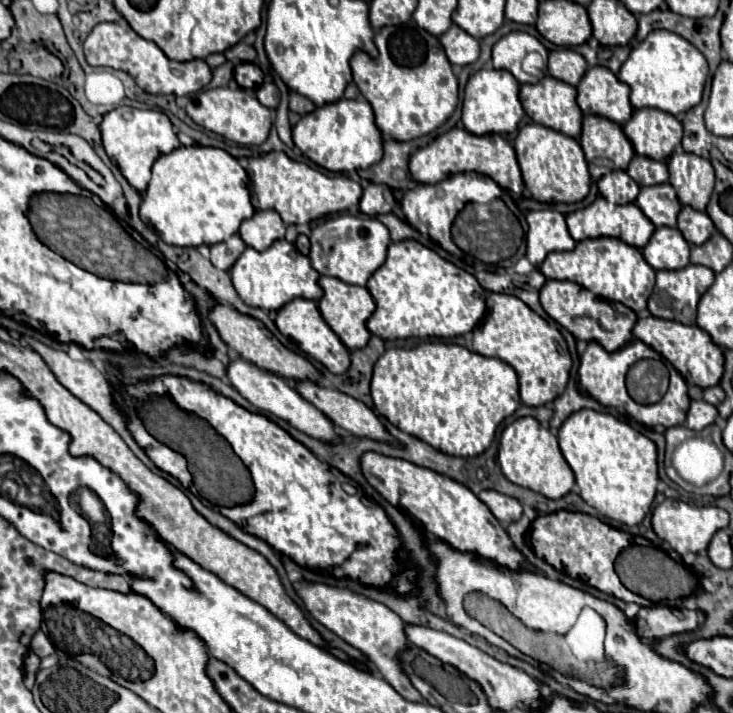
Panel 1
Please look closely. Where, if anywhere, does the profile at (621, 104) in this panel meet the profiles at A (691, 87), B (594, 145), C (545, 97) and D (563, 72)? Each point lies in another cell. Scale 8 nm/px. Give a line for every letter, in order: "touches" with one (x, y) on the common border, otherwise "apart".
A: touches (628, 87)
B: touches (604, 117)
C: touches (577, 103)
D: touches (582, 76)

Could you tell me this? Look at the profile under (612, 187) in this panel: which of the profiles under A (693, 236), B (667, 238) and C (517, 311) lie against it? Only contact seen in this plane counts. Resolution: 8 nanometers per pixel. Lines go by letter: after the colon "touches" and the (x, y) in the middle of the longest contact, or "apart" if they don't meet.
A: apart
B: apart
C: apart

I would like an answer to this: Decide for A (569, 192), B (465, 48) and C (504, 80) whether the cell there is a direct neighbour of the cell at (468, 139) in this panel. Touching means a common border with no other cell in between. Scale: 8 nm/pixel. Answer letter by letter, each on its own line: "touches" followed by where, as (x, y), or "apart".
A: touches (519, 166)
B: apart
C: touches (478, 134)

